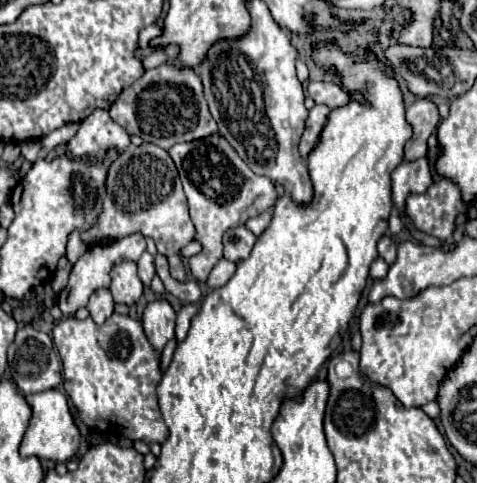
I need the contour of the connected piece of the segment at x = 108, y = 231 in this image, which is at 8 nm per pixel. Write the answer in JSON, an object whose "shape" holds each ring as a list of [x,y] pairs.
{"shape":[[[142,143],[140,147],[130,145],[108,167],[104,211],[100,213],[100,223],[92,227],[92,243],[104,237],[118,239],[132,233],[142,233],[144,237],[154,239],[158,251],[170,261],[172,277],[178,281],[186,279],[180,249],[194,239],[194,225],[188,215],[186,195],[172,157],[152,143]]]}

